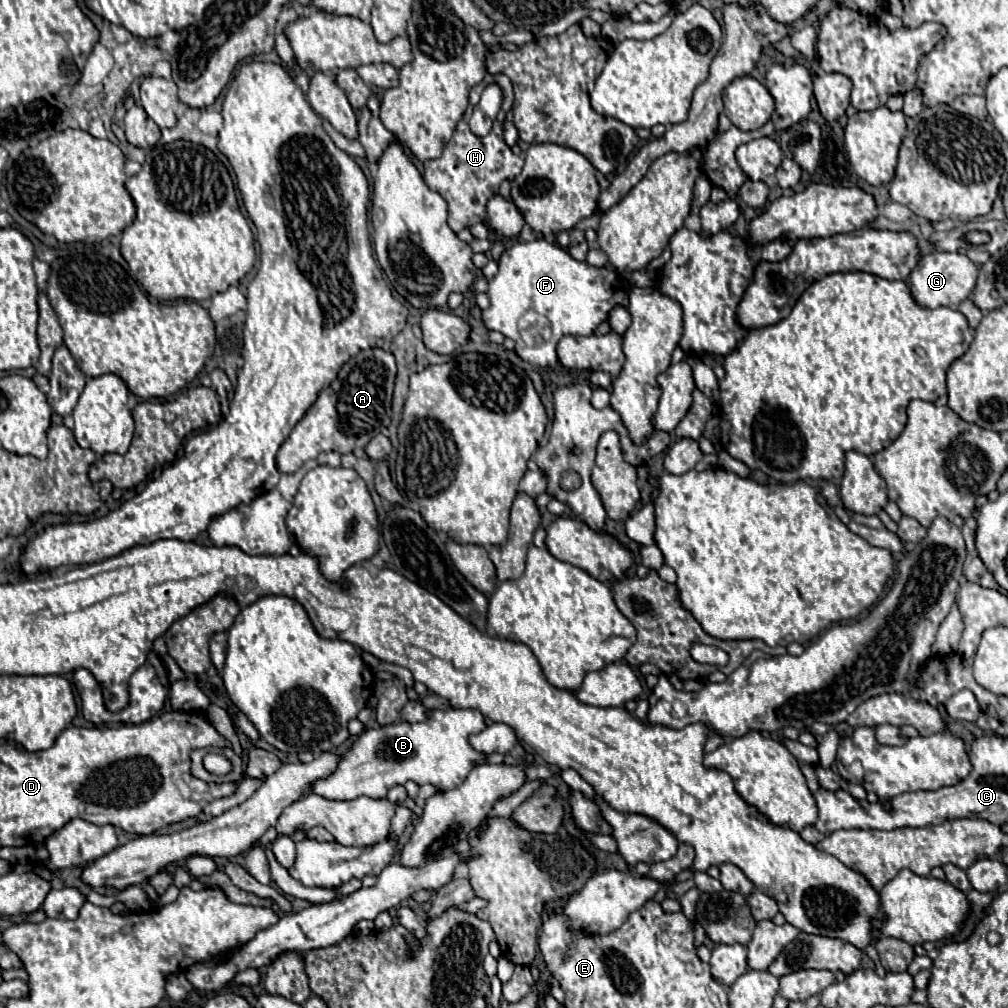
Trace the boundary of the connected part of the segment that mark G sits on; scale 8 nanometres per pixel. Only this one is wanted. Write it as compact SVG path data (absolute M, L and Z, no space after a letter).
M934 251L930 255L922 255L914 271L908 275L906 283L910 287L910 293L914 301L920 307L936 309L936 307L950 307L956 309L964 299L970 297L974 285L978 279L978 267L962 253L942 253Z

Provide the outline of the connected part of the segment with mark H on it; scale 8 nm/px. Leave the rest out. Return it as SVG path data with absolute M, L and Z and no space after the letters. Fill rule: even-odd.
M486 75L484 81L470 91L470 115L472 115L472 107L480 101L482 89L492 85L492 83L500 85L504 101L502 101L502 107L500 107L490 133L486 137L476 137L470 131L468 121L460 121L454 129L452 139L446 143L442 157L430 159L430 161L424 163L424 181L430 189L434 189L436 193L440 193L446 199L446 203L448 203L448 225L456 233L462 231L462 227L470 227L474 223L484 221L486 219L486 195L496 193L500 183L504 179L514 179L512 175L518 173L520 167L522 167L522 157L514 155L502 139L506 114L510 111L512 101L514 101L512 83L506 75Z

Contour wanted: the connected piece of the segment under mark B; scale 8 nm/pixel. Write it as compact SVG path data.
M450 709L432 711L426 721L384 725L378 729L366 729L352 747L340 757L338 767L324 779L310 785L308 793L320 795L330 801L352 801L356 797L386 797L394 785L414 781L418 785L434 785L438 791L450 791L458 787L474 765L484 763L486 755L470 747L468 735L480 733L486 727L482 713L476 709Z

